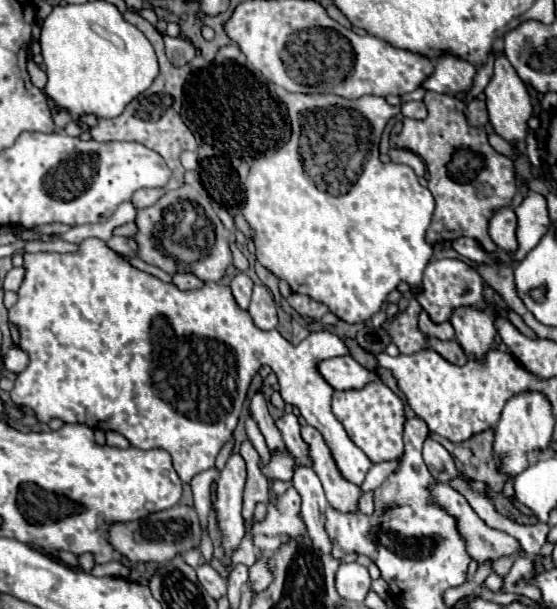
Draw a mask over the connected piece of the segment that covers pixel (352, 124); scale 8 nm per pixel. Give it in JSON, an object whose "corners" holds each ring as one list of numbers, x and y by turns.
{"corners":[[287,92,281,100,283,100,287,114,289,114,291,138,275,154,257,158,249,168,247,180,243,182,245,200,241,206,241,214,245,216,249,226,253,228,253,240,255,240,255,248,257,248,255,256,271,274,275,274,279,280,285,280,293,292,307,294,315,302,325,304,329,308,329,312,333,312,343,322,347,322,347,324,367,322,381,310,381,304,387,300,389,292,395,290,401,282,407,282,411,286,421,286,423,270,433,256,433,248,425,242,425,232,431,224,431,216,433,216,433,208,435,208,431,192,427,188,419,186,419,180,411,168,407,168,403,164,393,164,393,162,383,164,379,160,379,140,381,140,383,128,389,122,389,118,393,118,399,112,399,108,387,104,387,100,381,96,361,96,357,100,347,100,347,98,335,96,335,94,311,96,311,94]]}

